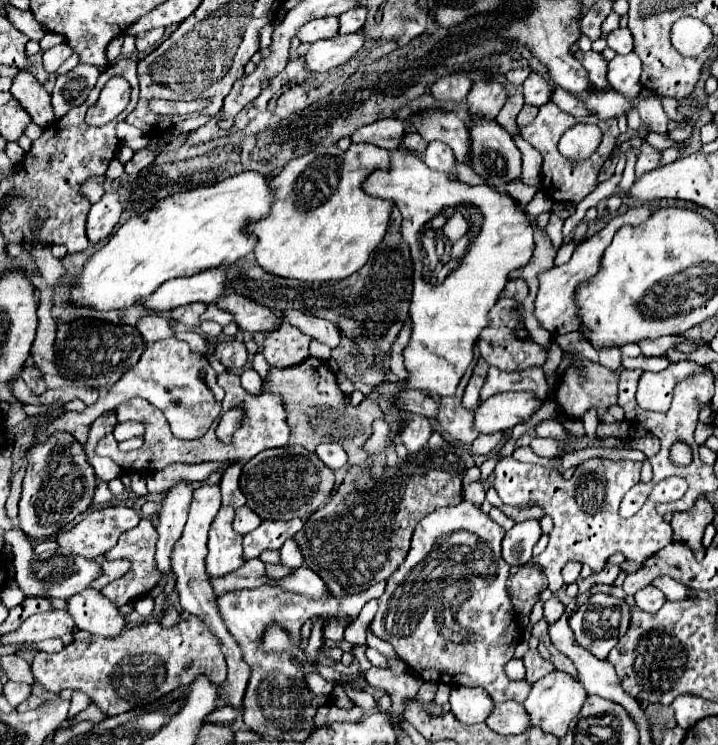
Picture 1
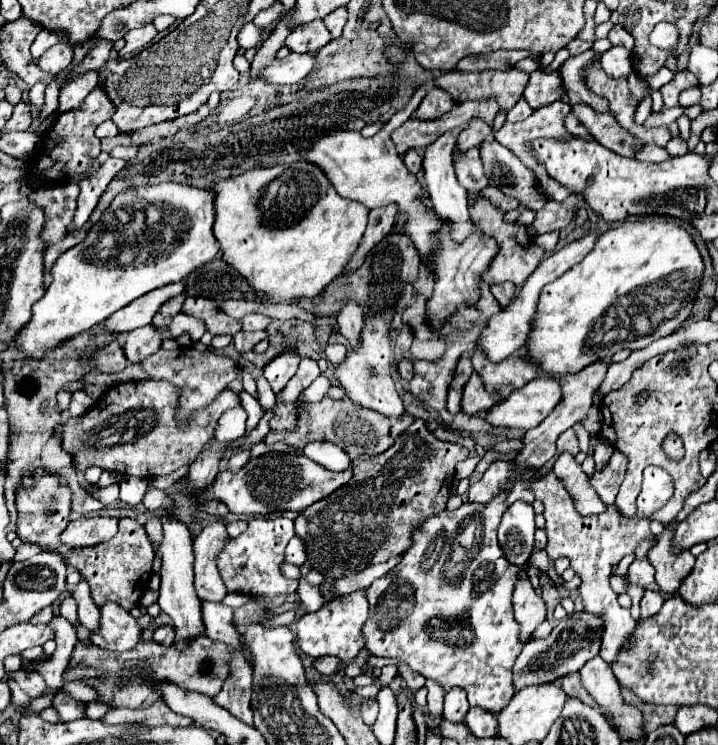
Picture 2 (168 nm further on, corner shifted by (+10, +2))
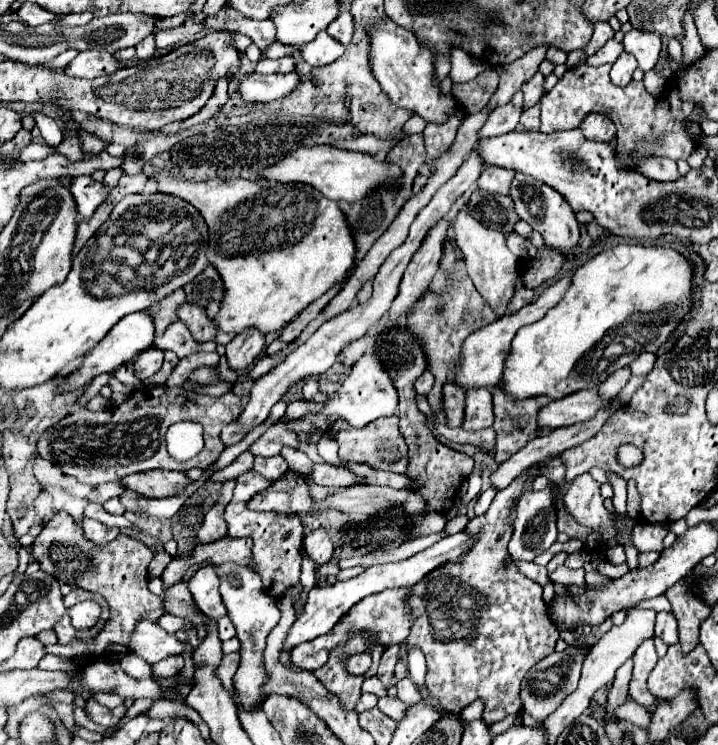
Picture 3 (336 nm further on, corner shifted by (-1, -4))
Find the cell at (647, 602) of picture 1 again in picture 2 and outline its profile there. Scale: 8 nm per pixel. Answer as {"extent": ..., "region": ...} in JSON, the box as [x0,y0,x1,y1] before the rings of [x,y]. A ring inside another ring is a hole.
{"extent":[640,590,664,618],"region":[[[644,590],[644,596],[642,596],[642,600],[640,600],[640,614],[642,614],[644,618],[656,614],[656,612],[660,610],[662,602],[664,602],[664,598],[660,596],[660,592]]]}

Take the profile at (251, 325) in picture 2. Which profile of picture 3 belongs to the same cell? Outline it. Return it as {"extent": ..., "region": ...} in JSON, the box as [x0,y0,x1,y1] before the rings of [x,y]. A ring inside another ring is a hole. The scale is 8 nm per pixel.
{"extent":[227,332,265,370],"region":[[[241,332],[227,344],[227,362],[231,370],[243,370],[251,366],[261,354],[261,346],[265,346],[265,336],[259,332]]]}

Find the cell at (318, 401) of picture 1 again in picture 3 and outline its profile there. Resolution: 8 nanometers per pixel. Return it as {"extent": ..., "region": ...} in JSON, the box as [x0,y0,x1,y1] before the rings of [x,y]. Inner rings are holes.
{"extent":[329,416,409,474],"region":[[[399,416],[379,418],[367,424],[367,428],[351,428],[349,424],[343,424],[339,420],[339,424],[335,424],[335,428],[331,428],[329,434],[335,436],[335,440],[339,442],[339,458],[343,462],[367,464],[375,470],[387,470],[387,472],[399,472],[399,474],[405,474],[407,470],[409,456],[407,456],[405,438],[399,432]]]}

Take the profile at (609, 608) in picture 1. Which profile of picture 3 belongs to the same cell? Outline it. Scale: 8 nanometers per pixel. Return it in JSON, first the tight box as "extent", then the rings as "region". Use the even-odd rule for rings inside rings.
{"extent":[521,646,585,722],"region":[[[569,646],[565,652],[553,652],[551,656],[541,660],[539,664],[535,664],[535,668],[531,668],[531,672],[527,672],[527,676],[521,684],[523,712],[531,714],[539,722],[543,722],[551,712],[555,712],[555,708],[563,702],[563,698],[569,696],[577,688],[583,658],[585,658],[583,652],[573,650],[573,646]]]}

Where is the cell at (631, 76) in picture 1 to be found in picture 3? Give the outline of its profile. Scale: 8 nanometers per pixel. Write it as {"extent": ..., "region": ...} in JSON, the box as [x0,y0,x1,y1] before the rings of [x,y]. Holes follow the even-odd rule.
{"extent":[611,52,637,86],"region":[[[623,52],[611,68],[611,82],[615,86],[627,86],[631,82],[631,76],[633,76],[635,68],[637,68],[635,56],[631,56],[629,52]]]}

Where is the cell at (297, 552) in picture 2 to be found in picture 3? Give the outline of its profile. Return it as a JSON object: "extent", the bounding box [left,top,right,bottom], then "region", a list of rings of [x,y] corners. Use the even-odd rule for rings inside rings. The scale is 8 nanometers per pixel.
{"extent":[303,528,333,564],"region":[[[325,528],[313,530],[313,532],[303,540],[303,544],[305,544],[307,554],[309,554],[313,560],[317,560],[317,564],[325,564],[325,562],[329,562],[331,556],[333,556],[333,542],[331,542],[331,538],[329,538],[329,534],[327,534]]]}

